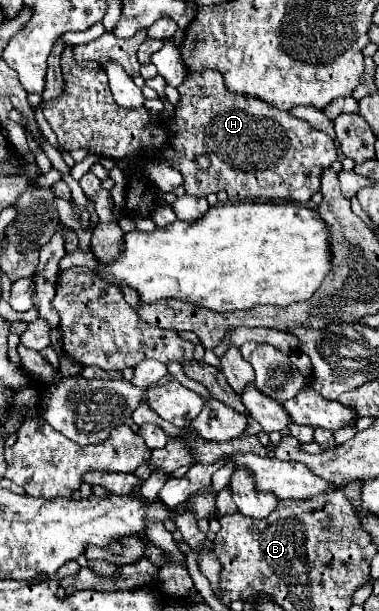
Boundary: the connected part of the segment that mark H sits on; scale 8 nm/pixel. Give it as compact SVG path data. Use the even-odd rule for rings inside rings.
M64 46L60 66L66 78L66 92L54 102L42 102L44 116L56 132L60 146L64 146L68 152L84 148L96 154L98 158L128 162L128 184L124 190L124 206L120 208L120 212L128 218L150 218L156 208L156 198L160 190L146 176L146 160L168 162L184 176L186 194L196 198L206 198L208 194L226 190L230 202L290 200L308 204L310 198L320 190L322 168L330 166L338 158L336 144L326 132L318 132L308 122L302 122L282 110L274 110L272 106L266 106L266 102L258 102L258 98L242 98L240 94L230 94L218 70L202 70L200 74L188 72L184 82L178 86L180 102L174 108L174 116L170 120L160 122L154 120L150 110L146 110L144 106L134 110L122 110L122 106L118 106L110 94L104 68L98 66L98 62L74 62L74 46ZM198 156L210 158L210 166L206 170L198 168Z

